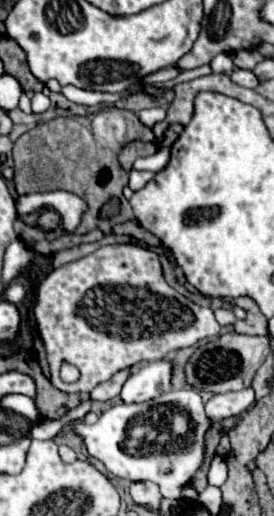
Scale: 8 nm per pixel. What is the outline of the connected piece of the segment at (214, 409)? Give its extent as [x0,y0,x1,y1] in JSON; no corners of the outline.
[204,389,256,421]

